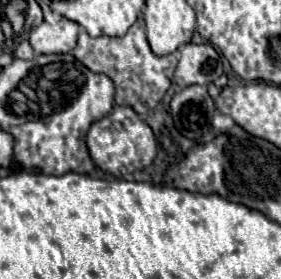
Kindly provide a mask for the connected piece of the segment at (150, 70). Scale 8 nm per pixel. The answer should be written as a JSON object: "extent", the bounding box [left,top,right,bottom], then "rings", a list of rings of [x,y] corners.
{"extent":[73,18,177,114],"rings":[[[141,18],[121,38],[111,38],[111,36],[91,38],[81,28],[73,56],[81,64],[85,64],[91,72],[99,72],[99,74],[109,76],[115,84],[115,104],[131,106],[137,114],[145,114],[161,102],[161,98],[165,96],[165,92],[171,86],[171,78],[177,68],[175,54],[155,56],[151,52],[147,36],[145,36],[145,22]]]}

